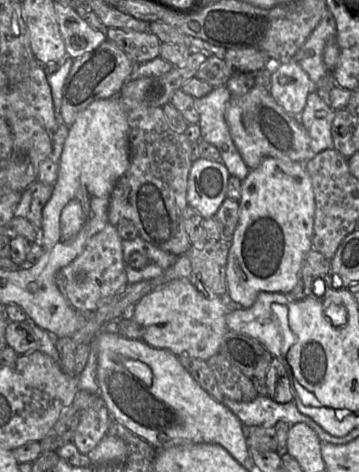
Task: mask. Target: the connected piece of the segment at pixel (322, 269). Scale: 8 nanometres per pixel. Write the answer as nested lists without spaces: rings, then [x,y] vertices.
[[[312,248],[304,257],[298,274],[298,281],[295,288],[286,296],[290,300],[302,300],[313,293],[313,283],[320,276],[329,274],[331,263],[319,251]]]

